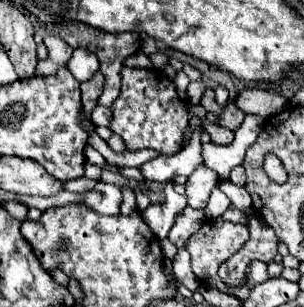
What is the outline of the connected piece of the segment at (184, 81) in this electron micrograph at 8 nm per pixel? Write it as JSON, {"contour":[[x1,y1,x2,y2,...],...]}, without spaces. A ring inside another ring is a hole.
{"contour":[[180,70,177,72,176,77,173,81,176,85,178,95,179,95,180,99,182,99,182,101,184,101,184,103,186,103,186,110,188,111,190,104,187,99,187,87,190,83,190,79,182,70]]}

